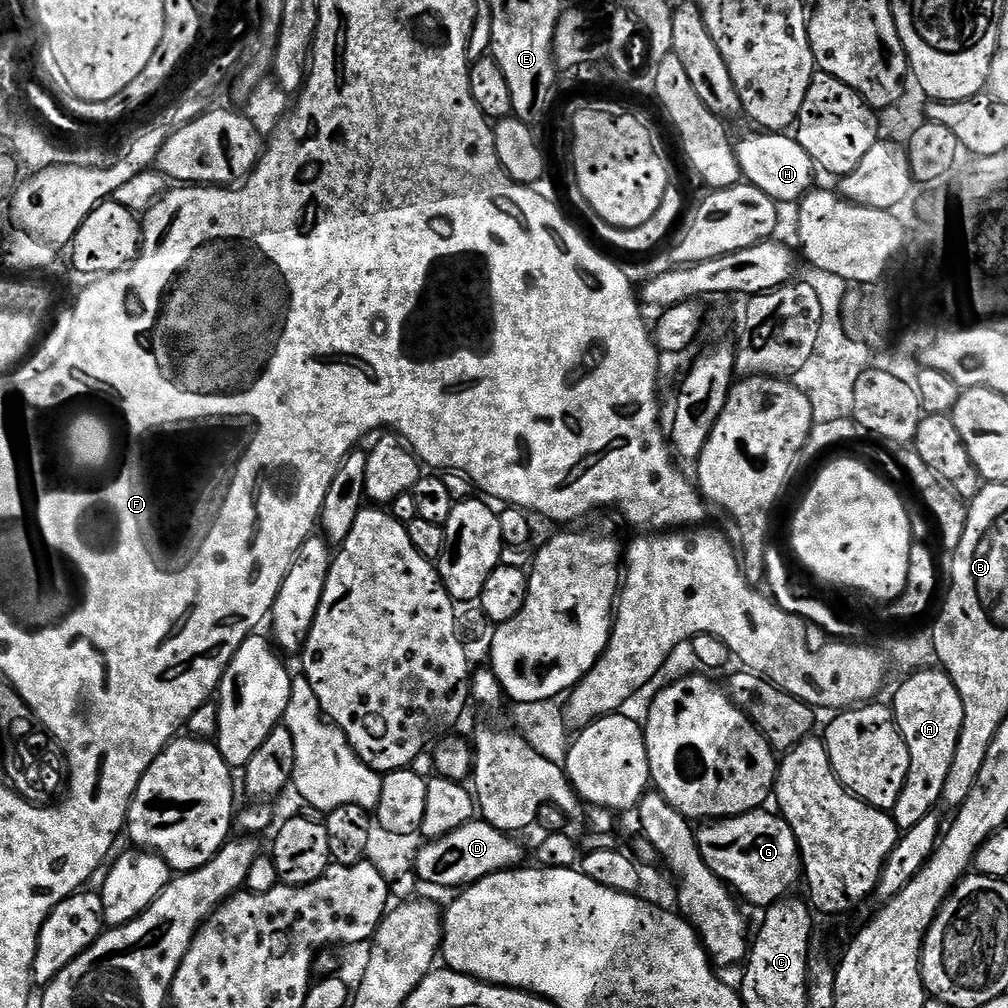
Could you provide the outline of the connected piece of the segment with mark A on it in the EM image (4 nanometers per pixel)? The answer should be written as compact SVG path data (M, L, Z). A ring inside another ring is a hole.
M924 668L909 676L890 704L896 728L910 750L906 786L902 786L902 794L890 813L892 821L901 830L915 826L922 818L926 818L926 814L937 811L943 801L946 778L950 778L950 765L954 762L954 750L960 741L962 720L965 717L957 687L942 670Z

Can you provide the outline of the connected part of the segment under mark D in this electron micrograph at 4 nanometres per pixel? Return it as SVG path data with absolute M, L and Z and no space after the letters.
M473 818L469 824L454 830L438 840L429 840L417 854L414 876L424 884L433 884L436 888L463 889L477 884L492 872L503 872L513 866L525 863L524 852L520 849L519 839L509 833L499 832L483 818Z

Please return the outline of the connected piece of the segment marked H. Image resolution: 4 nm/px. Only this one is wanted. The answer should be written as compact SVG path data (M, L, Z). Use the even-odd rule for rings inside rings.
M751 130L739 141L735 141L736 157L740 167L740 175L749 184L753 184L762 194L766 194L777 205L795 205L813 191L812 184L818 177L818 169L810 154L802 150L795 135Z

